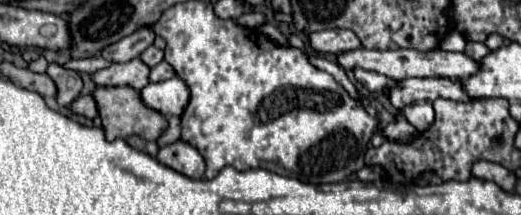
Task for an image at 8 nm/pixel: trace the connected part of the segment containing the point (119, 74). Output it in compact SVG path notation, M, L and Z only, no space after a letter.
M138 57L128 61L128 63L112 63L106 69L100 69L96 73L92 73L92 81L98 87L118 87L118 85L128 85L136 91L144 89L150 81L148 81L148 65L144 65Z

